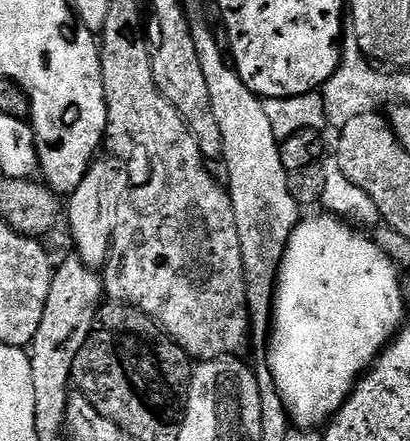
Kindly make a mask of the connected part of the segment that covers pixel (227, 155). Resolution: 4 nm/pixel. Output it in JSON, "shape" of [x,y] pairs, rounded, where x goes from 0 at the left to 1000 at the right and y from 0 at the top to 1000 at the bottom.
{"shape":[[[478,48],[466,61],[466,79],[471,100],[480,100],[480,127],[490,136],[490,163],[500,163],[500,190],[510,190],[520,263],[529,263],[529,281],[539,288],[541,365],[554,367],[549,429],[563,444],[578,499],[602,664],[620,692],[624,685],[632,694],[659,696],[700,549],[734,501],[734,472],[705,435],[705,397],[685,372],[683,315],[671,311],[666,281],[656,281],[656,263],[646,263],[632,215],[585,181],[578,161],[559,147],[539,95],[534,107],[522,73],[500,52]]]}

